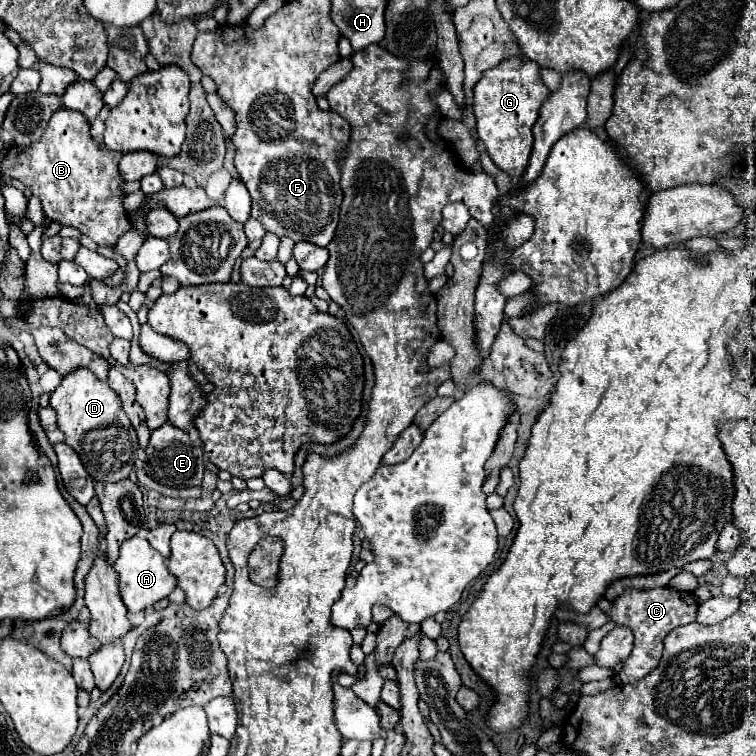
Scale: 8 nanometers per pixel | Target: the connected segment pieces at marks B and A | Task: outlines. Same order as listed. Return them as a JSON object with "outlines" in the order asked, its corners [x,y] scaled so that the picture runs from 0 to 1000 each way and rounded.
{"outlines":[[[[78,143],[78,148],[67,153],[67,164],[54,185],[41,193],[17,193],[11,198],[1,220],[4,235],[15,233],[38,246],[41,257],[54,265],[62,288],[83,299],[107,302],[128,325],[149,328],[157,312],[168,307],[171,288],[163,275],[168,257],[160,249],[165,238],[155,222],[163,204],[142,198],[139,190],[128,190],[120,180],[118,159],[107,148]]],[[[176,709],[168,717],[163,717],[163,722],[157,725],[157,738],[149,749],[157,759],[160,794],[171,810],[187,810],[192,804],[200,804],[205,796],[221,791],[234,775],[234,767],[221,754],[218,738],[189,709]]]]}

